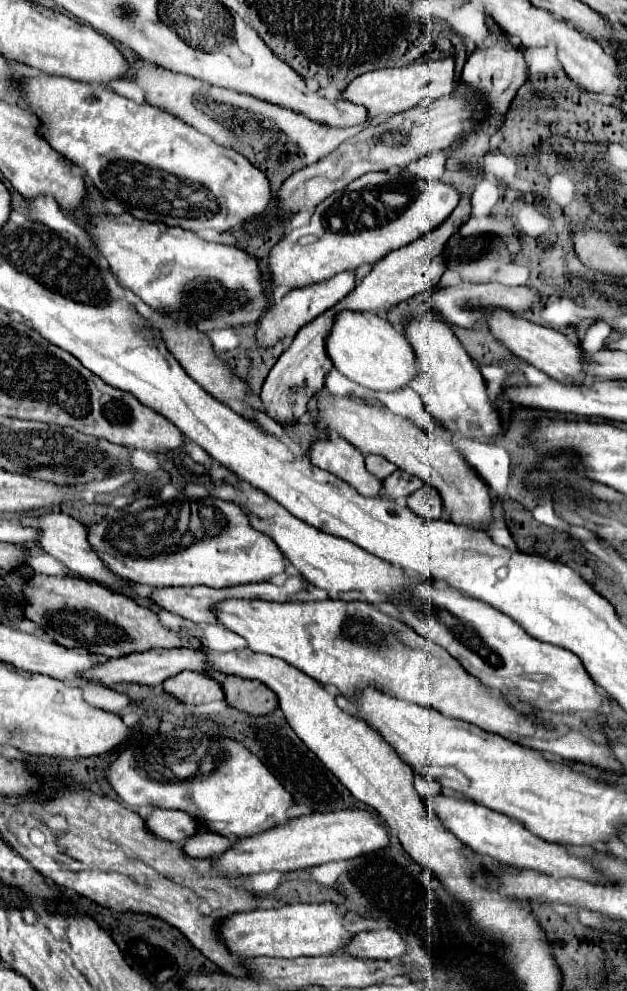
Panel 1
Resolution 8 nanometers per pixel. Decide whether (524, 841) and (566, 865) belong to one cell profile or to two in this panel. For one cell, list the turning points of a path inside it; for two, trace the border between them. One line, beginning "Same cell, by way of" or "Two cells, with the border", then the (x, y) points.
Same cell, by way of (544, 853)

